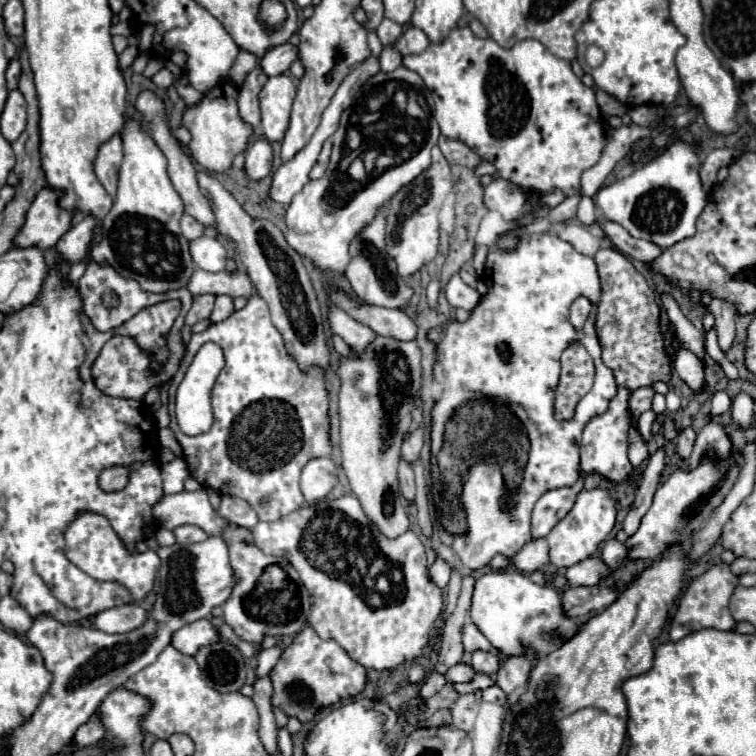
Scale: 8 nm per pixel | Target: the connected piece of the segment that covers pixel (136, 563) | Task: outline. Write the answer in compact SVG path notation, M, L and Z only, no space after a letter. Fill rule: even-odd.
M81 513L65 531L65 541L67 541L67 559L71 563L75 563L79 569L83 569L87 575L91 575L93 579L99 581L113 581L123 585L129 595L131 601L141 601L145 599L155 585L155 575L159 569L159 557L155 551L133 551L129 553L117 533L113 531L113 527L107 523L105 517L97 515L97 513Z

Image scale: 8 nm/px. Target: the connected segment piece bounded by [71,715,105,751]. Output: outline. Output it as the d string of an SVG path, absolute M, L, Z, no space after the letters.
M93 715L91 721L87 721L85 725L81 725L81 729L77 729L71 749L77 751L77 749L85 749L89 745L95 745L103 737L103 733L105 733L105 727L103 727L99 715Z

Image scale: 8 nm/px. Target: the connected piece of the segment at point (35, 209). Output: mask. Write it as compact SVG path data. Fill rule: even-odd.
M45 187L35 197L33 205L29 207L29 213L25 215L25 225L21 227L21 233L17 233L17 249L37 247L41 251L51 249L61 235L69 229L73 211L65 211L57 205L59 191Z

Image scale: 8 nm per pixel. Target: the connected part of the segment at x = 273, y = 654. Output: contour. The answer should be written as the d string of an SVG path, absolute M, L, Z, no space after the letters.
M271 647L271 649L263 649L257 657L259 657L259 667L257 667L257 677L265 677L265 675L269 675L269 671L273 669L273 665L277 663L277 659L279 659L279 655L281 655L281 649L279 647Z

